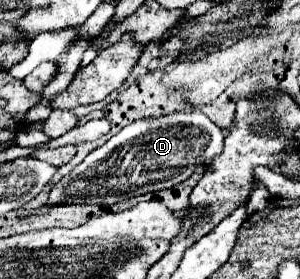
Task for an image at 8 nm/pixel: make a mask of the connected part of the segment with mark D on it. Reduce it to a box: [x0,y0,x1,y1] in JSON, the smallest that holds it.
[47,111,223,205]

